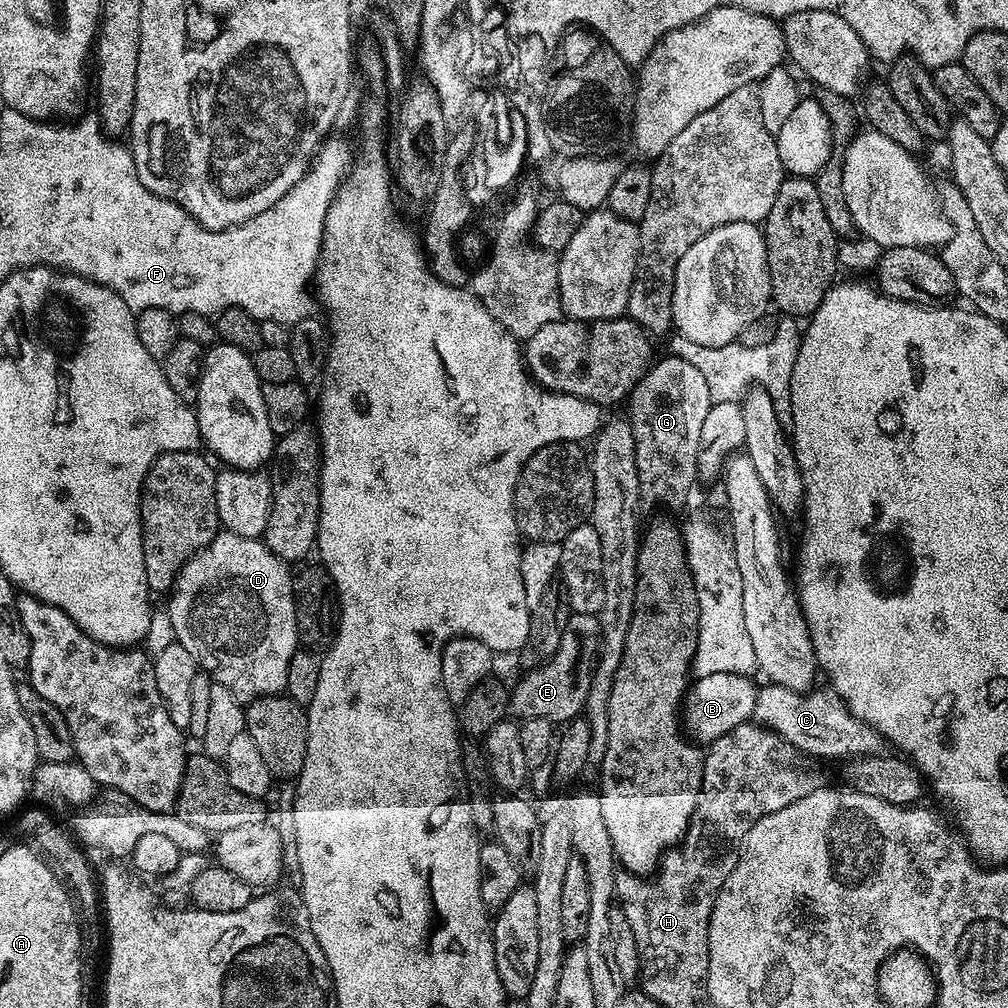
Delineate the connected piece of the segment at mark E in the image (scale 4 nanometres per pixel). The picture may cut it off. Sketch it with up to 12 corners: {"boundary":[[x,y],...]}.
{"boundary":[[572,612],[554,656],[511,685],[521,721],[583,713],[600,617]]}

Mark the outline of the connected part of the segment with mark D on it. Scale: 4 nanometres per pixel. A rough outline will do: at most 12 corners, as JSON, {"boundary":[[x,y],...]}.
{"boundary":[[263,539],[184,563],[176,642],[247,706],[279,696],[296,589]]}

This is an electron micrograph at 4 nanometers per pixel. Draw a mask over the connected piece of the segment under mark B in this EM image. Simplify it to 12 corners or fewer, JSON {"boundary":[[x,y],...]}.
{"boundary":[[747,675],[696,678],[682,726],[709,744],[747,723],[758,688]]}

